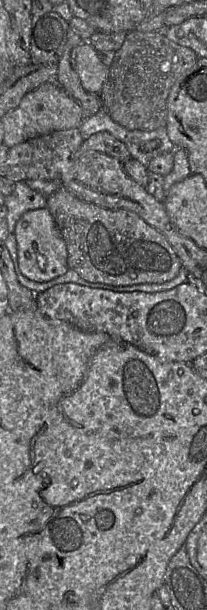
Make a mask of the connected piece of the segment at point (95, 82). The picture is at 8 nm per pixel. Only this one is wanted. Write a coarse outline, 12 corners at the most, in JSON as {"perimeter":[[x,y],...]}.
{"perimeter":[[89,43],[77,49],[75,63],[83,89],[99,96],[108,68]]}

